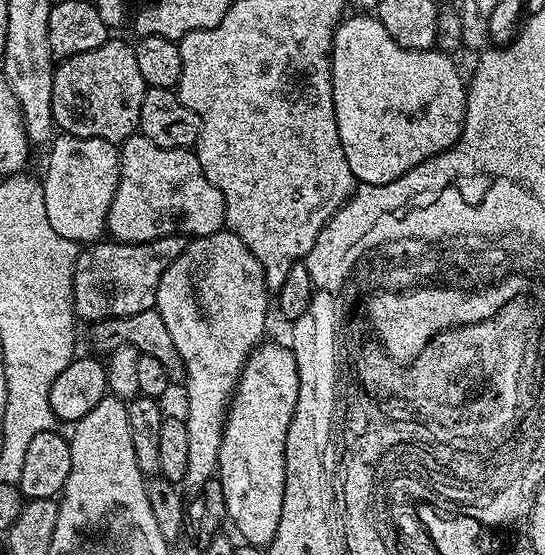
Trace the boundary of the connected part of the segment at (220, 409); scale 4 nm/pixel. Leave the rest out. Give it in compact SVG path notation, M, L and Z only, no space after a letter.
M227 228L202 238L193 238L179 256L179 260L175 260L175 264L171 264L167 272L163 272L163 280L159 280L155 308L159 316L163 316L163 324L167 324L167 336L171 336L171 344L175 344L181 357L181 365L185 367L183 417L187 424L188 455L187 476L183 486L189 492L196 492L206 480L217 473L225 415L229 413L229 403L233 401L237 381L241 379L250 354L262 345L266 337L265 321L269 318L269 306L271 310L271 292L265 287L265 277L259 260L255 260L251 248L247 248L247 244L243 244L243 240L239 240L239 236L235 236Z

